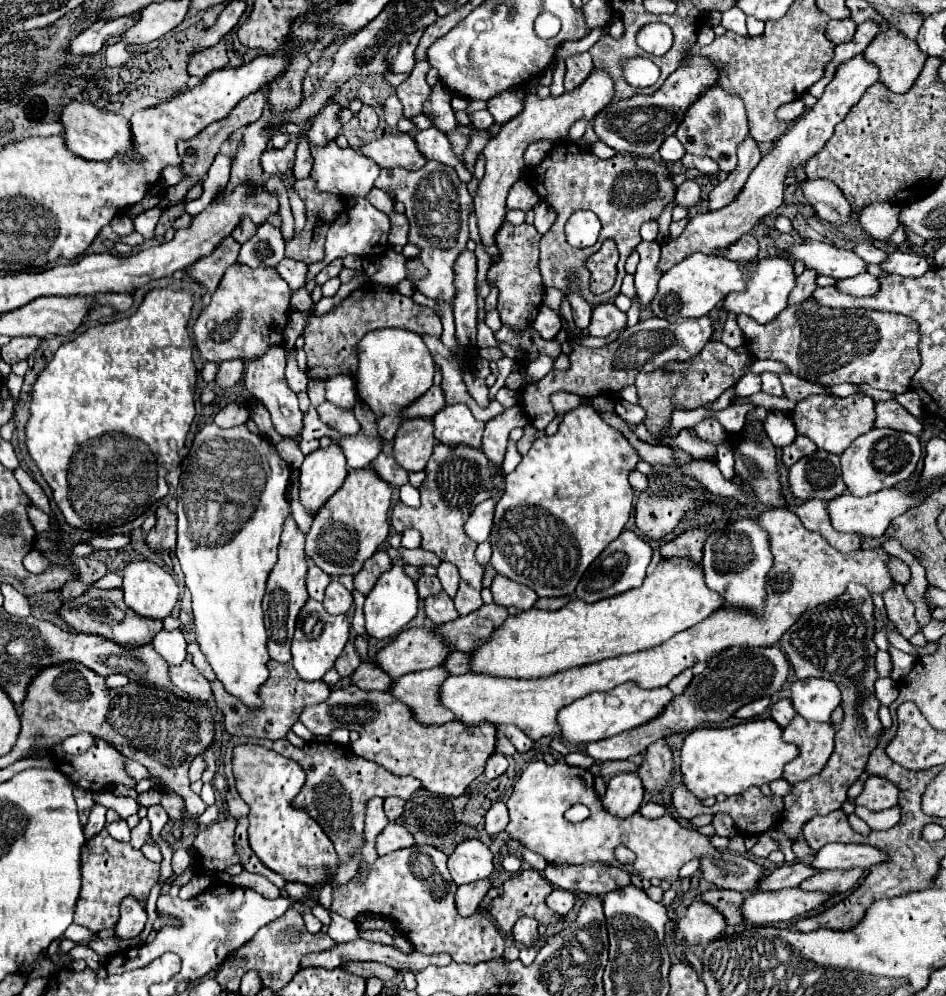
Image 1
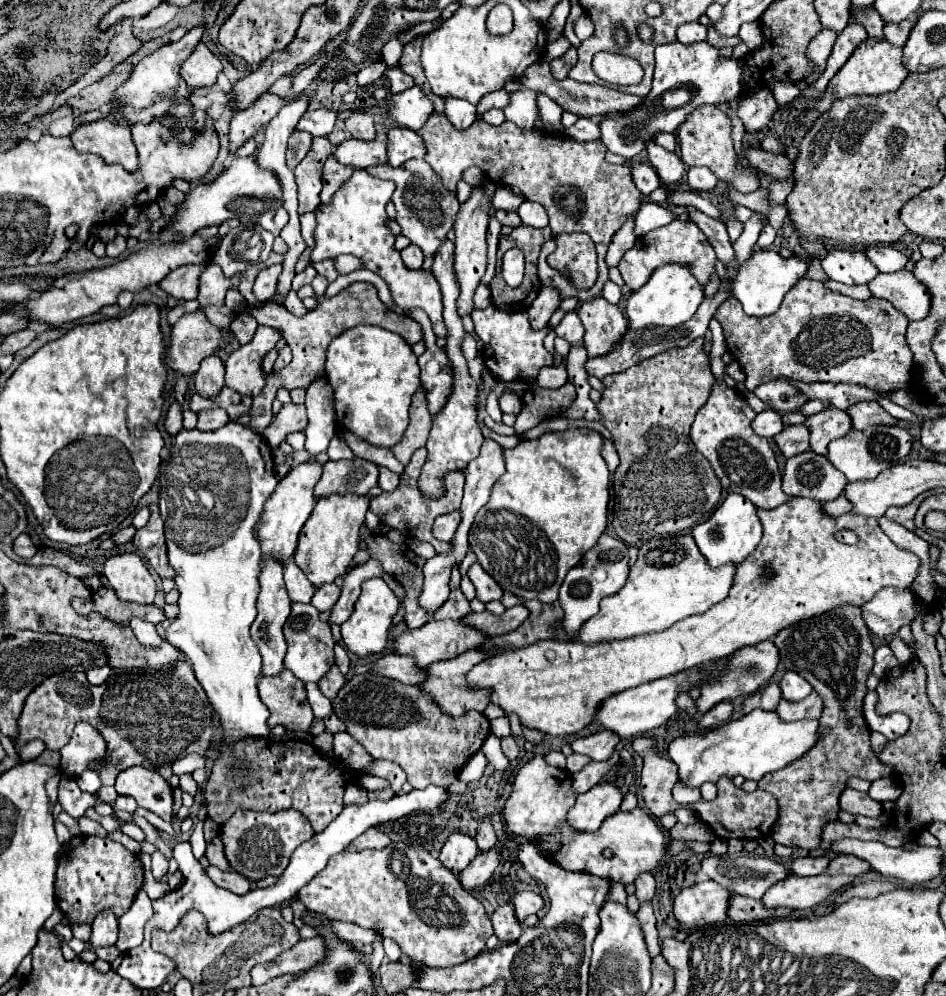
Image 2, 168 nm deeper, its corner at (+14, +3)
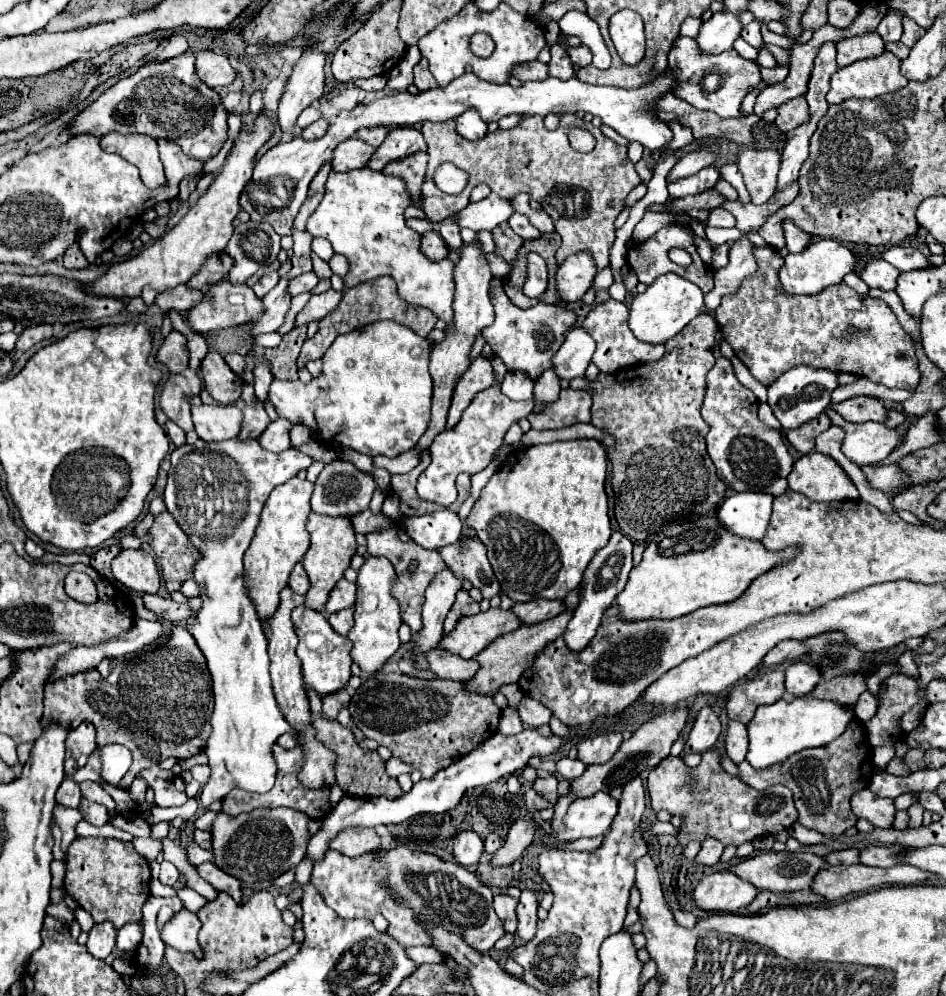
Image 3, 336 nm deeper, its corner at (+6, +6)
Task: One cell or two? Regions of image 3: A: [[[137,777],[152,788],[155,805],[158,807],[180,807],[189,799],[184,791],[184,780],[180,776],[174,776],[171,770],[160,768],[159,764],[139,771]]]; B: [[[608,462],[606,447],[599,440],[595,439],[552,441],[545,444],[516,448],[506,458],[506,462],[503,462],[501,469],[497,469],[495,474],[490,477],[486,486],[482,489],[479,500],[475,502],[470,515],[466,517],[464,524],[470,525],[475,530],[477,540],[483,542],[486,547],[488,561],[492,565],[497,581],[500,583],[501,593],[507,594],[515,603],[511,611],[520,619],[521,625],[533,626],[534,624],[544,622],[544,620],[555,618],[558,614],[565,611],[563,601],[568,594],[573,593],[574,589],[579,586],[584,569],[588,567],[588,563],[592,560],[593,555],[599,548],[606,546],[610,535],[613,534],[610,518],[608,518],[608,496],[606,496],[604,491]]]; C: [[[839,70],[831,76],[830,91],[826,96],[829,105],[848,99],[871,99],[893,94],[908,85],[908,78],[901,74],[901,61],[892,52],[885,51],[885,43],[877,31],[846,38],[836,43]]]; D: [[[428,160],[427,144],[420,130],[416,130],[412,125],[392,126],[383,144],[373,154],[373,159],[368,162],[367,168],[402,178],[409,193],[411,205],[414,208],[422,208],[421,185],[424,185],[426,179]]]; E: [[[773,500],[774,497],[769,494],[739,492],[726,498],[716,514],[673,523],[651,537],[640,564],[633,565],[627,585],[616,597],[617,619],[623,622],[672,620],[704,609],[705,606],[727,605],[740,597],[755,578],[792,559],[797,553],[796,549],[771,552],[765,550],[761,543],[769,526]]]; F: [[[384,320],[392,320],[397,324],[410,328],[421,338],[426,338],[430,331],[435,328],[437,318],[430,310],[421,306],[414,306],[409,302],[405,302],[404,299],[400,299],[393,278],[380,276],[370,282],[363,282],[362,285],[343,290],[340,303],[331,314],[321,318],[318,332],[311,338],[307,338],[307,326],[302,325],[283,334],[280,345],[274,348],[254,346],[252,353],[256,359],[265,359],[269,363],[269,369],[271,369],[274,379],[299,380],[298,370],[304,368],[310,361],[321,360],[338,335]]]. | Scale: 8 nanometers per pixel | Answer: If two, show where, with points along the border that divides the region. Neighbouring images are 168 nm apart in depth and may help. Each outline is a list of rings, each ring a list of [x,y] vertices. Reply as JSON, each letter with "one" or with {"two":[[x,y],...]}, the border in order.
{"A":"one","B":{"two":[[562,601],[560,599],[539,598],[537,600],[517,601],[515,603]]},"C":{"two":[[884,50],[879,55],[862,58],[839,68]]},"D":{"two":[[426,152],[417,151],[405,157],[389,161],[380,170]]},"E":{"two":[[715,514],[714,516],[717,521],[735,535],[760,541]]},"F":{"two":[[307,339],[303,342],[296,359],[296,365],[299,368]]}}

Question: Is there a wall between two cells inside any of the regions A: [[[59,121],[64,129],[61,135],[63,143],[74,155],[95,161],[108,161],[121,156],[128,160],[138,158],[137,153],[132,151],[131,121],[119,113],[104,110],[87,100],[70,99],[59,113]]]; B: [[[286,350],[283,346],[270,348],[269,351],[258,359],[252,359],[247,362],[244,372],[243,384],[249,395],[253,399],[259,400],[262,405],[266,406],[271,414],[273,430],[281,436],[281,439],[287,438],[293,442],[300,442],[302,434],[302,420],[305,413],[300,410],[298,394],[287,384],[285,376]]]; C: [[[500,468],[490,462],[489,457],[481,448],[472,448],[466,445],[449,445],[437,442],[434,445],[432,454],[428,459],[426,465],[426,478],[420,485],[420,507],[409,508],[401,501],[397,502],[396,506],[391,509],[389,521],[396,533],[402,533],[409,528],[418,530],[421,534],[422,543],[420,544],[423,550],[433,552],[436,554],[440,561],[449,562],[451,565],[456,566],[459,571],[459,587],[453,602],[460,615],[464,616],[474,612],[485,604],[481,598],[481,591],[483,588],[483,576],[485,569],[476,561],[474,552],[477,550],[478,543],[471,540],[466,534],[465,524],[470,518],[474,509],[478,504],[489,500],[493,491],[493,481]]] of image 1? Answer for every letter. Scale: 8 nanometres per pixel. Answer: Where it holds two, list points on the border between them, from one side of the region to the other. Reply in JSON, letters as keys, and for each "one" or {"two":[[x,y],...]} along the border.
{"A":"one","B":"one","C":"one"}

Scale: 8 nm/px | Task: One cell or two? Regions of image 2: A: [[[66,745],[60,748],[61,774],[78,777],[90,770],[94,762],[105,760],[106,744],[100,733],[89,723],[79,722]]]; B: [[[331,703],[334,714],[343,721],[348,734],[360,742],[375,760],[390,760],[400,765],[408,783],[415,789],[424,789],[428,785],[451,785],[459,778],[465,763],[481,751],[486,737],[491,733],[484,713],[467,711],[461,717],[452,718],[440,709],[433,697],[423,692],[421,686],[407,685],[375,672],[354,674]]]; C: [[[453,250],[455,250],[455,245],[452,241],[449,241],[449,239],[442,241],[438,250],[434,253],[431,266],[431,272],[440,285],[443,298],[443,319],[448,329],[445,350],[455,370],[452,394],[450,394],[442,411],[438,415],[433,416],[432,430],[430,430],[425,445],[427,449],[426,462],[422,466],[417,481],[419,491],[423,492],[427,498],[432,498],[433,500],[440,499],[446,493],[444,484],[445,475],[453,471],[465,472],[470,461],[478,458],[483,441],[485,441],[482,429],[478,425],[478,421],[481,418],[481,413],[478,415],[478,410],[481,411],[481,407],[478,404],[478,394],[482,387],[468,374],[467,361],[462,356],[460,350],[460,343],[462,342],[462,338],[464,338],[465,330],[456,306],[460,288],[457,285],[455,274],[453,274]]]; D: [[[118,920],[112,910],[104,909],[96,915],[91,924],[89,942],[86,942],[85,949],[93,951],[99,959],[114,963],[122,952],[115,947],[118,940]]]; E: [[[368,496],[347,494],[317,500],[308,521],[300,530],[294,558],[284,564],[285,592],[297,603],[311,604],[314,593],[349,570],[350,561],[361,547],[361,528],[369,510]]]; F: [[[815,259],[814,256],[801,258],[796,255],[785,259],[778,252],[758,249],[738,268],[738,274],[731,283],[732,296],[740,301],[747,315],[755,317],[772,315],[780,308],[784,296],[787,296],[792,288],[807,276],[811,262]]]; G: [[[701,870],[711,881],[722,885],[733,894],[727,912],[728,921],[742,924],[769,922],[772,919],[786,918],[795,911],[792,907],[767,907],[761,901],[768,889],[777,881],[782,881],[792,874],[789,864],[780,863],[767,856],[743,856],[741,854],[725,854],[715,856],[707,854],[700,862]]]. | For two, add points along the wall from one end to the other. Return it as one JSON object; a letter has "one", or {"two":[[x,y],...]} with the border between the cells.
{"A":"one","B":"one","C":"one","D":{"two":[[88,942],[94,947],[114,945]]},"E":{"two":[[293,559],[304,575],[316,590]]},"F":"one","G":{"two":[[733,894],[750,896],[760,900]]}}

